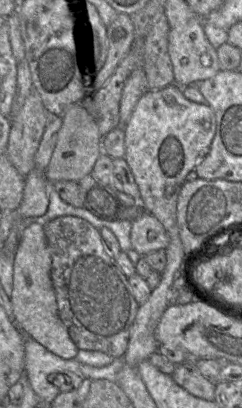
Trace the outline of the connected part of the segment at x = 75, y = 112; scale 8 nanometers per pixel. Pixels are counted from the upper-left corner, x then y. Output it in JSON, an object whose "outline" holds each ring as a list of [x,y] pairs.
{"outline":[[[79,102],[74,103],[62,114],[62,124],[58,131],[56,145],[44,176],[46,180],[52,182],[58,180],[78,182],[84,176],[91,174],[102,151],[102,136],[96,118],[92,117]]]}

